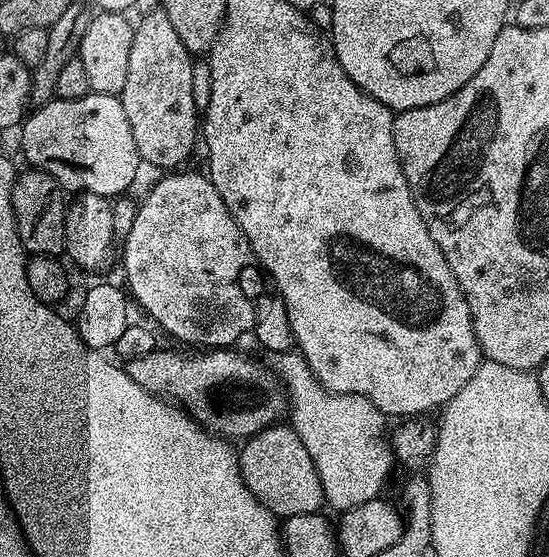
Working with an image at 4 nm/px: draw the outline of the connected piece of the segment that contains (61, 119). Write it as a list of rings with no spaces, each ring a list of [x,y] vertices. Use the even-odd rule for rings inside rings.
[[[92,92],[76,98],[63,100],[54,98],[51,104],[43,106],[39,112],[31,111],[21,125],[22,152],[26,155],[27,165],[47,172],[59,185],[74,188],[75,193],[91,192],[107,198],[123,195],[140,169],[136,141],[132,139],[132,130],[128,118],[124,115],[124,106],[117,95],[109,92]]]

